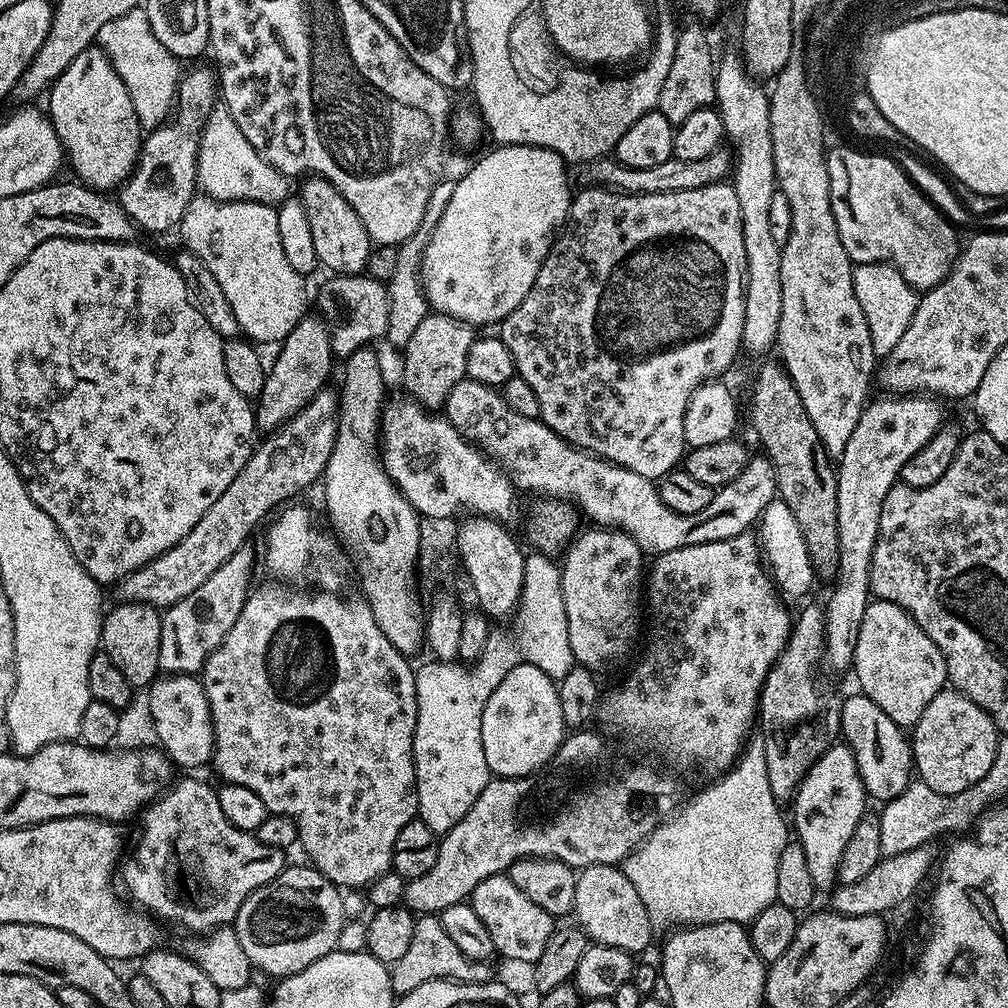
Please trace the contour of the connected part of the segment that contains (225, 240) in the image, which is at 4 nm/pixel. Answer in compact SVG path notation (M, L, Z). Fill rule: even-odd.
M197 194L192 197L190 206L186 206L186 214L178 225L178 233L184 239L183 247L202 258L206 270L210 270L210 274L218 278L218 286L222 286L222 294L226 294L230 310L234 310L234 318L241 333L260 346L279 345L305 316L307 308L304 307L308 304L308 296L304 293L305 277L300 276L298 270L290 266L290 262L286 262L286 254L282 251L277 209L271 204L249 200L221 202L215 195L212 196Z

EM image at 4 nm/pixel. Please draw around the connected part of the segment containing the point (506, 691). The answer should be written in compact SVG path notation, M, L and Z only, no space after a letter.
M509 667L506 678L502 678L500 685L485 702L482 714L482 746L486 750L486 762L491 772L500 778L539 773L555 757L556 751L566 739L566 725L562 718L562 702L557 681L550 679L545 672L537 668L519 667Z

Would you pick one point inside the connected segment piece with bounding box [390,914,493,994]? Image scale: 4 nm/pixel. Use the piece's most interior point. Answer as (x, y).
(433, 954)

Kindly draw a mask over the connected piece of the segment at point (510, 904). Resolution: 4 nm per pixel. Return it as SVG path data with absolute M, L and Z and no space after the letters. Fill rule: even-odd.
M506 874L491 876L482 882L472 892L470 905L472 912L480 919L482 927L488 931L492 944L508 960L521 960L525 966L535 964L538 958L542 958L542 950L546 950L546 942L550 942L554 931L554 918L542 910Z

